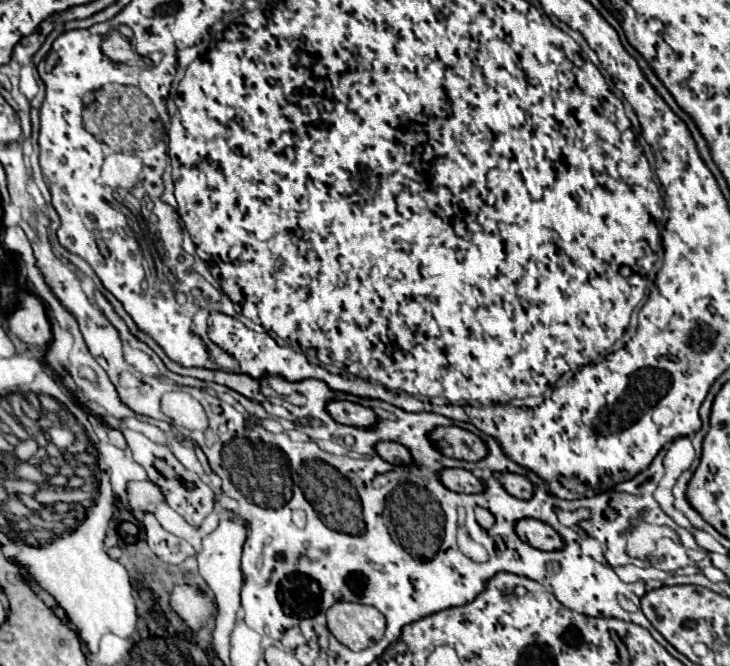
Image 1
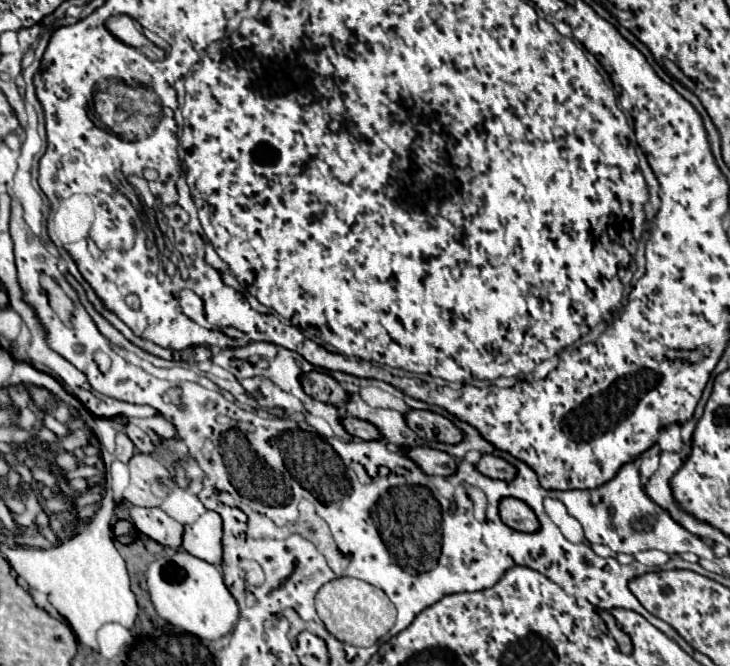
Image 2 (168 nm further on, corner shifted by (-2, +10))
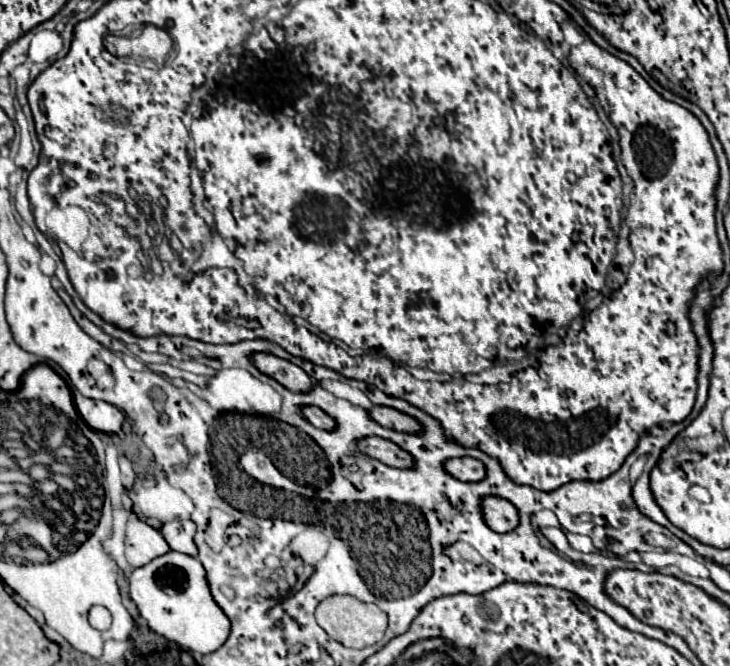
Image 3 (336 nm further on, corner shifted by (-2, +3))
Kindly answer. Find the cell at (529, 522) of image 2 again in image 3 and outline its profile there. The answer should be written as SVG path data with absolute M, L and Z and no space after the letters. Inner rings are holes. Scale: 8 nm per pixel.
M486 497L482 501L482 511L484 511L486 525L490 529L494 529L496 533L514 531L518 527L518 523L520 523L518 509L510 501L506 501L506 499Z

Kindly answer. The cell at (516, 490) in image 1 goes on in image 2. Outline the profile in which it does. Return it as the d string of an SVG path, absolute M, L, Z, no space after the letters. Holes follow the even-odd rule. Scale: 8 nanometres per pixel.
M482 454L480 460L476 462L476 470L488 478L500 478L500 480L512 480L516 474L516 468L512 464L492 454Z

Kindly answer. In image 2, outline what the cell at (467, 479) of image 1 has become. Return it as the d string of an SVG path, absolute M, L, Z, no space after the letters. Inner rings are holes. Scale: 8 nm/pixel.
M412 446L412 448L406 448L404 454L410 460L414 460L420 466L420 470L428 476L444 476L446 478L456 472L456 462L446 452L440 452L440 450L428 448L428 446Z

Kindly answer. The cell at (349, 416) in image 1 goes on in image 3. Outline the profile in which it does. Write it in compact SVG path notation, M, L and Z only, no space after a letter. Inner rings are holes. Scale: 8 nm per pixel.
M266 353L254 355L254 365L262 373L276 379L280 385L284 385L286 389L290 389L294 393L308 393L314 387L312 379L308 377L308 373L304 369L300 369L298 365L294 365L290 361L284 361L280 357L266 355Z

